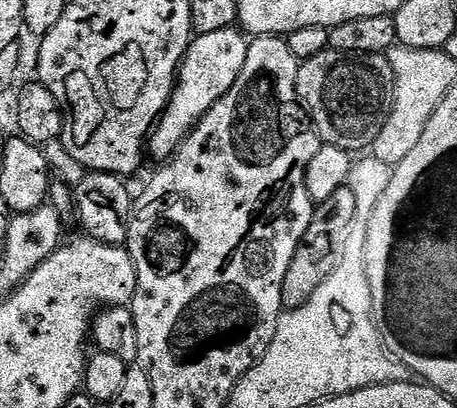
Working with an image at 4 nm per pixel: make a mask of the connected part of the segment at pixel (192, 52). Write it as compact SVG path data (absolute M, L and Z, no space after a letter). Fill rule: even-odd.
M233 27L223 31L211 31L211 35L194 36L192 40L181 66L177 69L177 86L174 87L169 102L166 105L164 102L163 112L151 133L151 145L153 141L153 149L161 159L172 157L177 146L197 126L201 116L208 113L220 97L225 96L230 83L237 78L237 72L241 70L241 62L247 48L246 38Z

